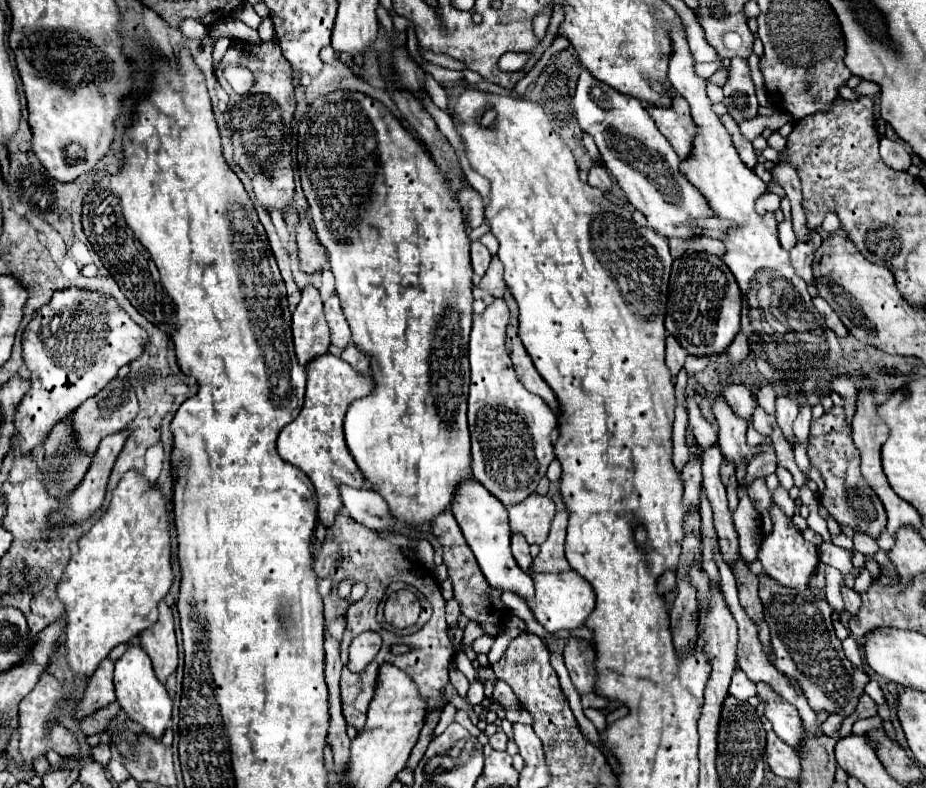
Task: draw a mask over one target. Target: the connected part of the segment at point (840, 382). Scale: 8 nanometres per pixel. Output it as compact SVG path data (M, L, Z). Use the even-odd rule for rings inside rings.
M834 375L832 377L832 389L838 395L842 395L842 397L850 399L852 403L856 403L856 385L852 383L852 379L848 379L848 375Z

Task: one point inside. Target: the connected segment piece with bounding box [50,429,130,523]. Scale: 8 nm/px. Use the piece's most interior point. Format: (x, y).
(88, 498)

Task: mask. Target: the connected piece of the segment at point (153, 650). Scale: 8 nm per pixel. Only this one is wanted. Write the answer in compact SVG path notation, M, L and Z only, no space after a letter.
M160 601L158 605L160 619L146 631L142 631L140 645L150 655L156 677L166 683L166 679L176 671L178 667L178 647L176 647L176 635L174 635L174 617L172 609Z

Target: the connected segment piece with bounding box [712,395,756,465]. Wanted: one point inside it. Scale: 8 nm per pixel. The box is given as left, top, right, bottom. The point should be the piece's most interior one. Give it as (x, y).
(731, 431)

